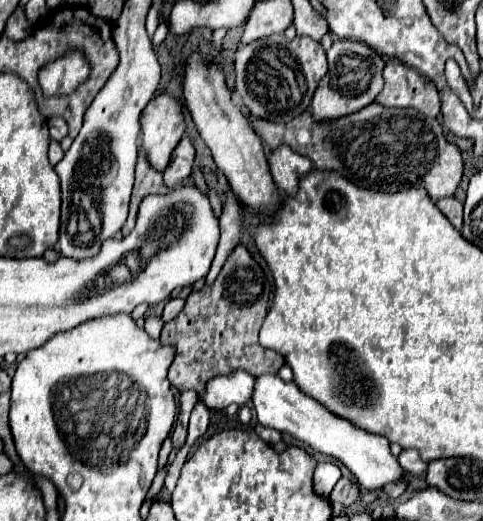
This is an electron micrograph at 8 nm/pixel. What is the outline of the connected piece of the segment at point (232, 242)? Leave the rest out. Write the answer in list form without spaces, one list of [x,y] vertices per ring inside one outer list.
[[[228,190],[226,194],[226,204],[224,204],[224,212],[220,216],[220,244],[218,244],[218,250],[216,250],[216,256],[214,256],[214,262],[211,264],[211,268],[205,277],[205,285],[212,284],[224,264],[224,260],[228,258],[228,254],[236,248],[242,232],[244,232],[244,226],[242,226],[242,216],[240,216],[240,204],[238,204],[238,198],[232,194],[232,190]]]

